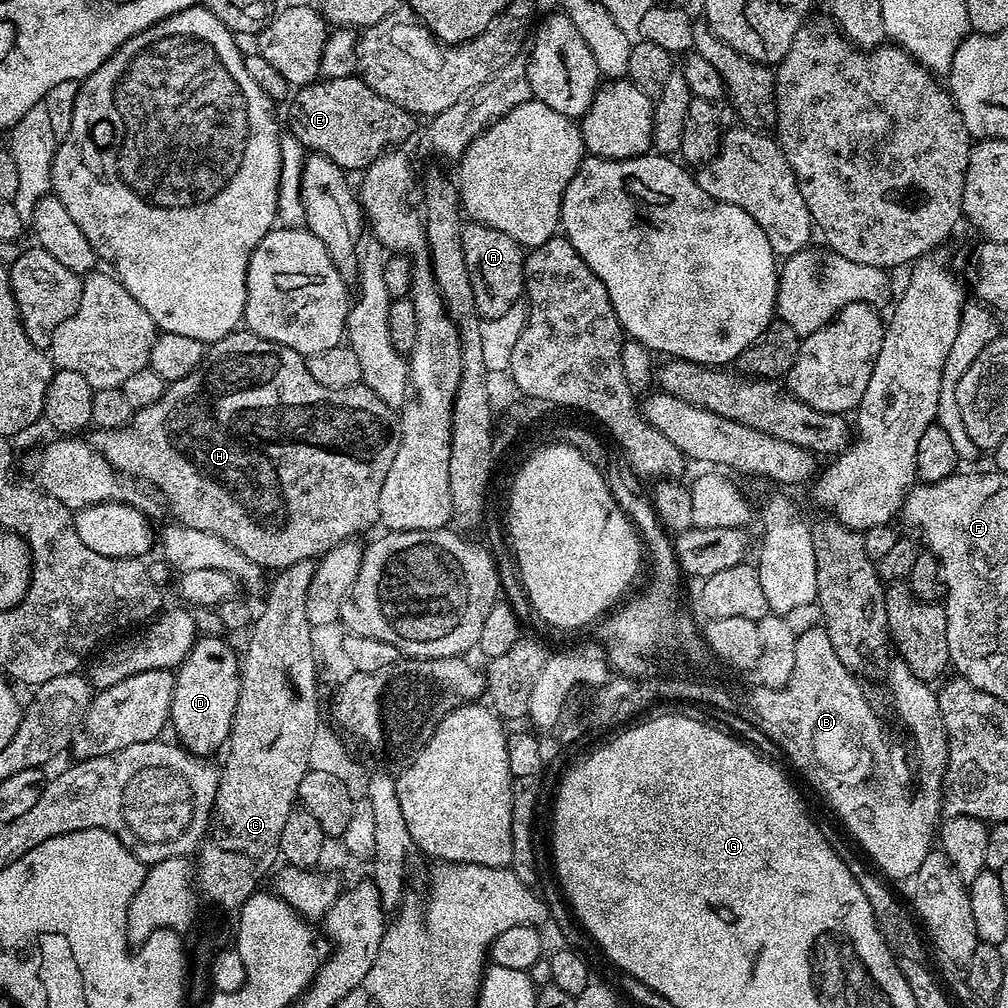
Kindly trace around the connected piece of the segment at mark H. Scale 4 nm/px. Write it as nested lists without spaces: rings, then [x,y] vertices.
[[[237,330],[226,338],[215,340],[205,351],[203,362],[190,374],[186,374],[186,378],[171,381],[165,387],[162,398],[154,402],[154,406],[135,409],[129,424],[105,431],[103,436],[102,451],[106,462],[110,462],[110,466],[114,466],[117,472],[135,476],[137,480],[155,489],[161,497],[164,495],[176,515],[173,517],[179,523],[230,542],[234,550],[246,554],[246,558],[250,558],[262,570],[279,570],[294,566],[294,562],[319,558],[334,545],[359,537],[359,532],[366,531],[372,523],[375,525],[379,521],[378,498],[382,498],[382,482],[386,482],[394,454],[398,454],[400,418],[397,409],[382,402],[382,398],[378,398],[378,394],[374,394],[374,390],[370,390],[363,382],[352,388],[330,390],[330,386],[314,382],[314,374],[310,374],[307,359],[290,350],[290,346],[282,346],[247,330]]]

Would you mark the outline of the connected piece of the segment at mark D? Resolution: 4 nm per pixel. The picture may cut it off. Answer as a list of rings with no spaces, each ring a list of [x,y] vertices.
[[[201,635],[192,649],[188,651],[188,657],[175,669],[176,685],[174,686],[174,698],[172,699],[172,715],[170,717],[171,731],[176,731],[175,739],[183,747],[187,748],[194,756],[211,757],[211,752],[216,752],[228,743],[228,735],[232,732],[234,722],[234,710],[238,706],[238,694],[240,693],[240,661],[241,657],[224,641],[223,635]]]

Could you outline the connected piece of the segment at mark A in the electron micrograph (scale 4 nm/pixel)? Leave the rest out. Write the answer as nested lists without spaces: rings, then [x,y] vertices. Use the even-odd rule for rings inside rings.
[[[468,222],[464,224],[462,234],[462,254],[466,254],[466,270],[470,286],[474,290],[476,313],[484,320],[499,318],[515,303],[522,300],[524,286],[525,249],[520,247],[510,234],[494,230],[485,224]]]

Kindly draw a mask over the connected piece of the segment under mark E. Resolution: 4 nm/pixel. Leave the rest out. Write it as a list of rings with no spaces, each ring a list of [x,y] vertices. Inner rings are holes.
[[[359,75],[305,84],[291,97],[288,124],[291,135],[298,138],[309,153],[330,158],[345,173],[359,173],[370,167],[382,153],[393,147],[395,140],[404,140],[412,132],[412,113],[370,90]]]

